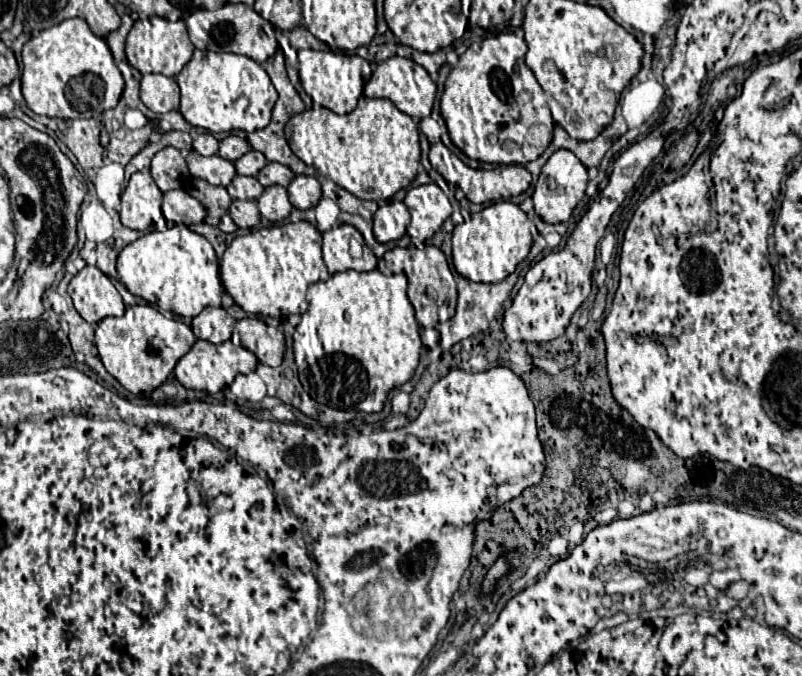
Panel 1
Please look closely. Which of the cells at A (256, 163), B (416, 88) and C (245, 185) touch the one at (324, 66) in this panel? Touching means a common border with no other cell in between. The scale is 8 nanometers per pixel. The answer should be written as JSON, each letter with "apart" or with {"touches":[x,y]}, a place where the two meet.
{"A":"apart","B":{"touches":[367,81]},"C":"apart"}

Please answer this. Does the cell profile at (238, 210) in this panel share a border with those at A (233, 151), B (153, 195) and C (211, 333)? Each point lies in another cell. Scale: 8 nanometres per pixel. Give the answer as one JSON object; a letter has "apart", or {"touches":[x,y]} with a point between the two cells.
{"A":"apart","B":"apart","C":"apart"}

